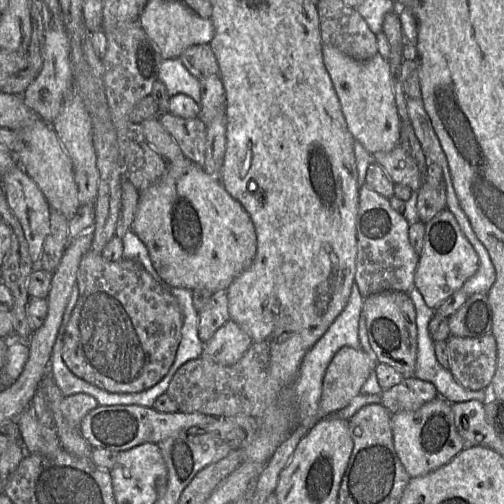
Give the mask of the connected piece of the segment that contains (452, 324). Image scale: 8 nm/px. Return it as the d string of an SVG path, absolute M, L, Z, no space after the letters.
M477 293L448 318L450 335L476 338L491 332L492 312L487 293Z

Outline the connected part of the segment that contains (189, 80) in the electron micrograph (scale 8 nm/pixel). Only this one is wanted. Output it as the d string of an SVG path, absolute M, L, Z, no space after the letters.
M180 58L163 59L158 79L165 85L169 96L186 94L198 104L201 100L200 80L184 66Z

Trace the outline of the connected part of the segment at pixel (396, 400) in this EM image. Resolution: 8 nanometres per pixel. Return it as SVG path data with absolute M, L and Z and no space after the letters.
M414 376L403 380L381 392L381 404L391 413L415 411L425 403L438 397L436 387Z

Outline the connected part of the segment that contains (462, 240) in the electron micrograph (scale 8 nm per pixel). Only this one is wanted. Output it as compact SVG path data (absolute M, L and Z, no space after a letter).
M444 209L425 223L423 248L414 274L414 288L422 295L426 305L435 309L478 270L479 257L462 232L455 216Z

